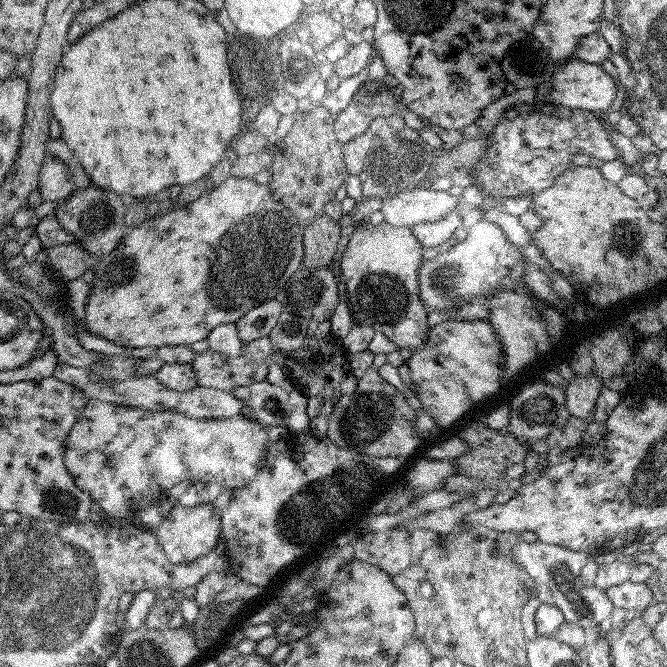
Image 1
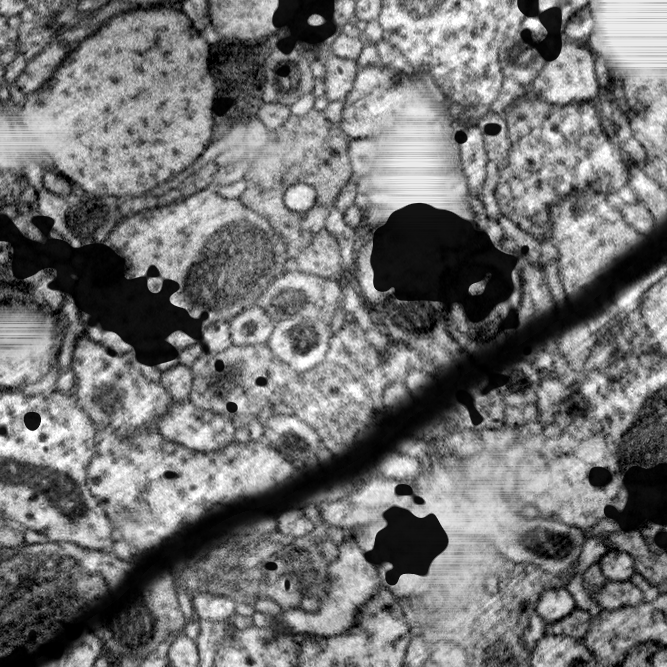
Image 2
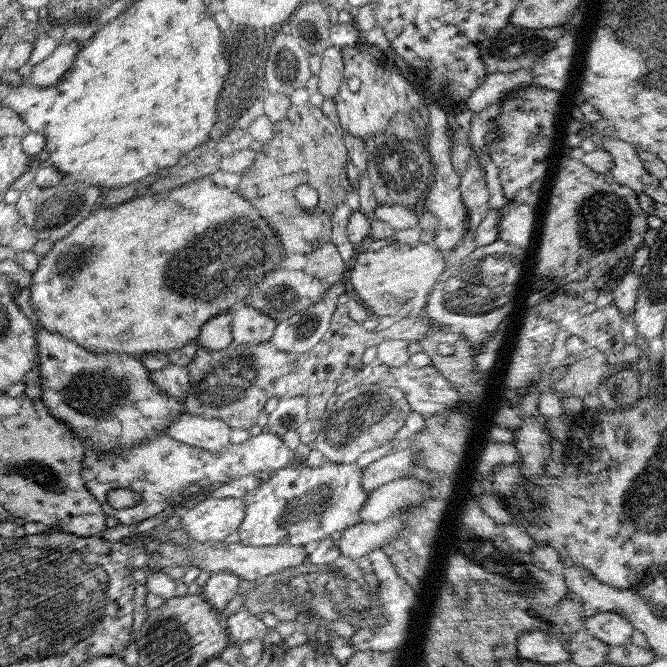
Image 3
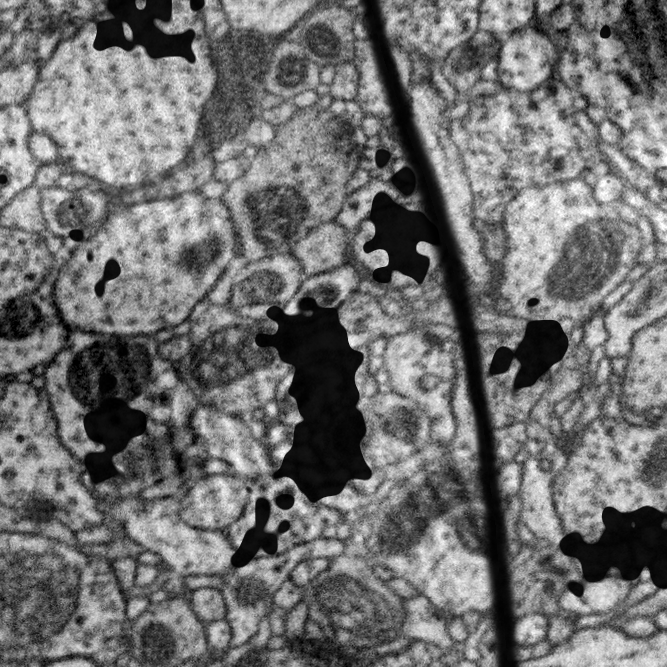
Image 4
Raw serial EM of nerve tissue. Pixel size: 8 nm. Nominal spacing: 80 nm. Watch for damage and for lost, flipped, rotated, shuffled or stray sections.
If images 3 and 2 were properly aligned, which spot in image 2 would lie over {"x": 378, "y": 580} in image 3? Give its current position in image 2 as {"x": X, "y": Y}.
{"x": 344, "y": 559}

